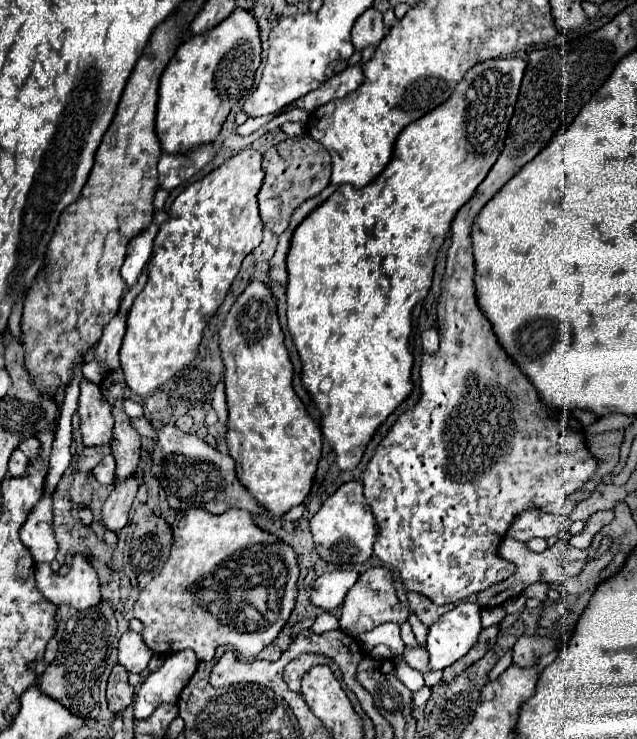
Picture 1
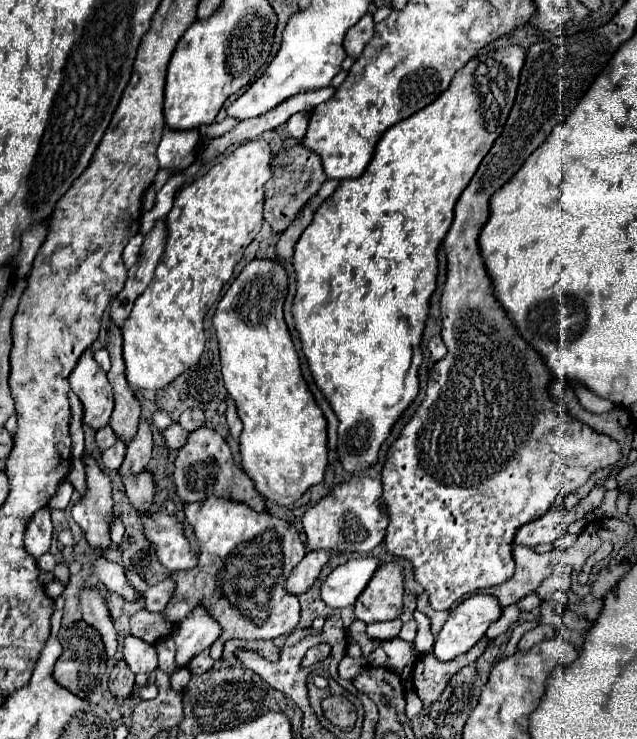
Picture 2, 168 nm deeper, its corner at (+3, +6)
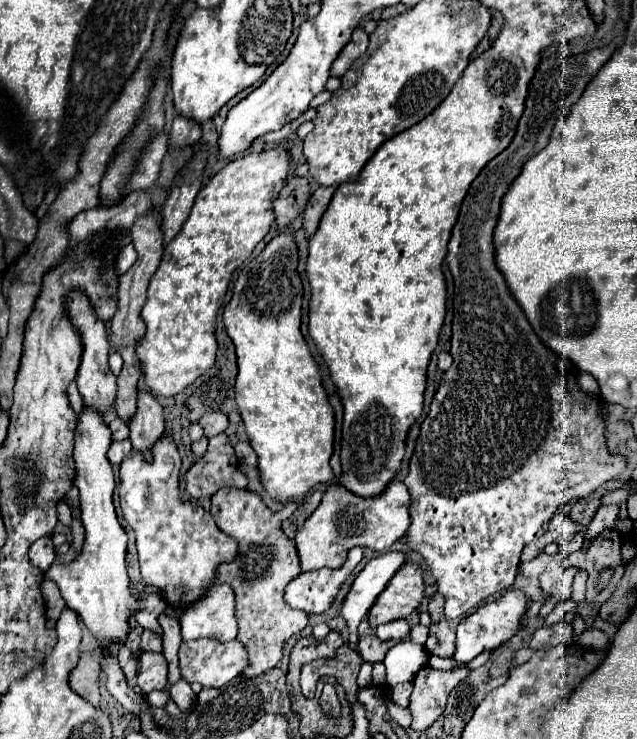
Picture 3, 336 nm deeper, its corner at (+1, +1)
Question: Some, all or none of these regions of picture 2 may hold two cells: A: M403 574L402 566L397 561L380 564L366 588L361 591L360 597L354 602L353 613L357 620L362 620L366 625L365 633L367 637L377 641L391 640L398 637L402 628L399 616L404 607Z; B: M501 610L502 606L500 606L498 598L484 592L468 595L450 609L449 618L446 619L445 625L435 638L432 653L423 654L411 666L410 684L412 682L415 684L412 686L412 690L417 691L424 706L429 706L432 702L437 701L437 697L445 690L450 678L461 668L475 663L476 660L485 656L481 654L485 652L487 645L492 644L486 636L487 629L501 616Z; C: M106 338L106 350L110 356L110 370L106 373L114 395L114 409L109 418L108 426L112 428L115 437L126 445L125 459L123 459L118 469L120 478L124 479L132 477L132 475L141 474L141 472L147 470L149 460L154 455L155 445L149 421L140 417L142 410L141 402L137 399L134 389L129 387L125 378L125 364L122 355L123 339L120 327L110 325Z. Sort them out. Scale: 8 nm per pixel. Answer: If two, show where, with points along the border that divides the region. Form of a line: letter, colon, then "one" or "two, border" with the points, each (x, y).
A: two, border (398, 618), (374, 621), (366, 625)
B: two, border (485, 635), (462, 654), (456, 655), (451, 659), (440, 660), (431, 653)
C: two, border (141, 418), (136, 433), (127, 444)

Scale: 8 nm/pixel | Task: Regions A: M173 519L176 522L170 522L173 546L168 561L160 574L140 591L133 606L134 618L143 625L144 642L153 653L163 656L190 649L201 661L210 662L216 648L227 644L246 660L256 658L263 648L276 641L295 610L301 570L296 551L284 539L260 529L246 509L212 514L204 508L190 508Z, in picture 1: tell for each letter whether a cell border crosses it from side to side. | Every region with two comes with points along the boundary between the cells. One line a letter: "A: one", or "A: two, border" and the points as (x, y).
A: one

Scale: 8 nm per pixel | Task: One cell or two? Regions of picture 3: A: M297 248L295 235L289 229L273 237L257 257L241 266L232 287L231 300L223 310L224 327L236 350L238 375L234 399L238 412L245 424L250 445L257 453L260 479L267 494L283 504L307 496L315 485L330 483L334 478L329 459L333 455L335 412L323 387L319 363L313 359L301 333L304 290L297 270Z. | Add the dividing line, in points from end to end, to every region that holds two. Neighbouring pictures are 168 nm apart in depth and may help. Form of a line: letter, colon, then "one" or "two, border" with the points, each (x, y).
A: one

